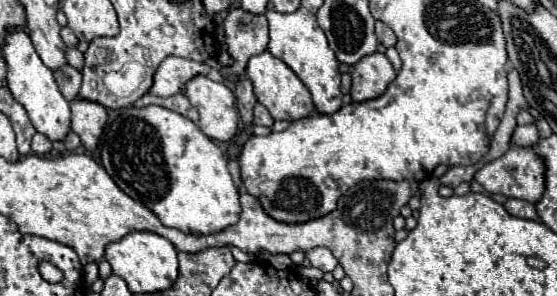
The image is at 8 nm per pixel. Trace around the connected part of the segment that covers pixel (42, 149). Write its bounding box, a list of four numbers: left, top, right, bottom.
[31,134,51,156]

